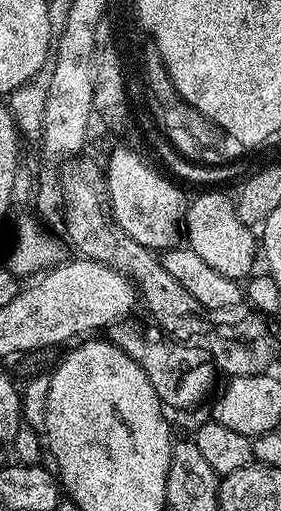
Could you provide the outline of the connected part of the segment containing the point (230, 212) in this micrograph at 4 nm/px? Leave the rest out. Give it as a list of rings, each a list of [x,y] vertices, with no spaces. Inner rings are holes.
[[[208,189],[205,195],[187,204],[184,212],[183,230],[186,232],[187,246],[191,247],[210,269],[218,269],[222,277],[244,281],[253,274],[256,259],[258,263],[258,239],[252,236],[253,228],[244,223],[236,212],[231,194],[223,195],[223,190]]]

